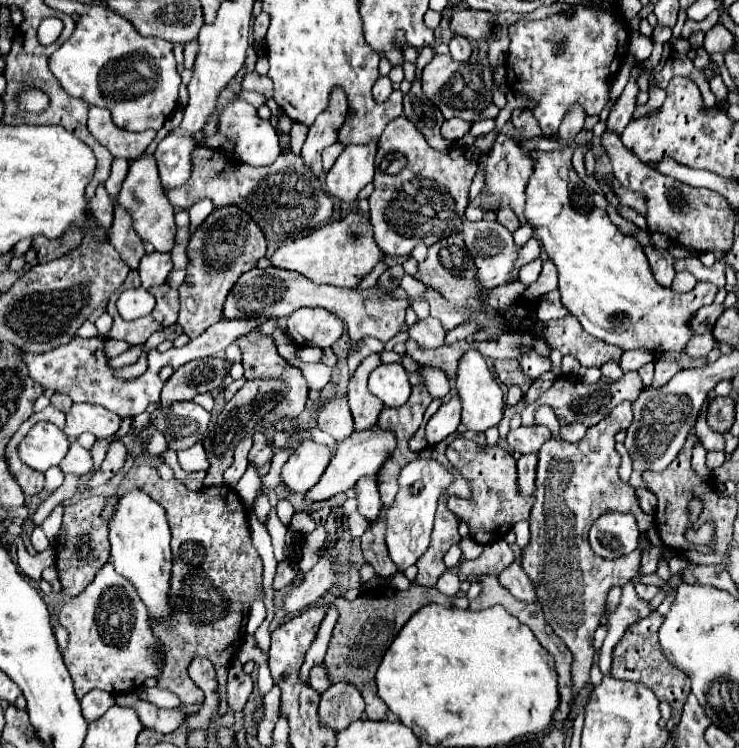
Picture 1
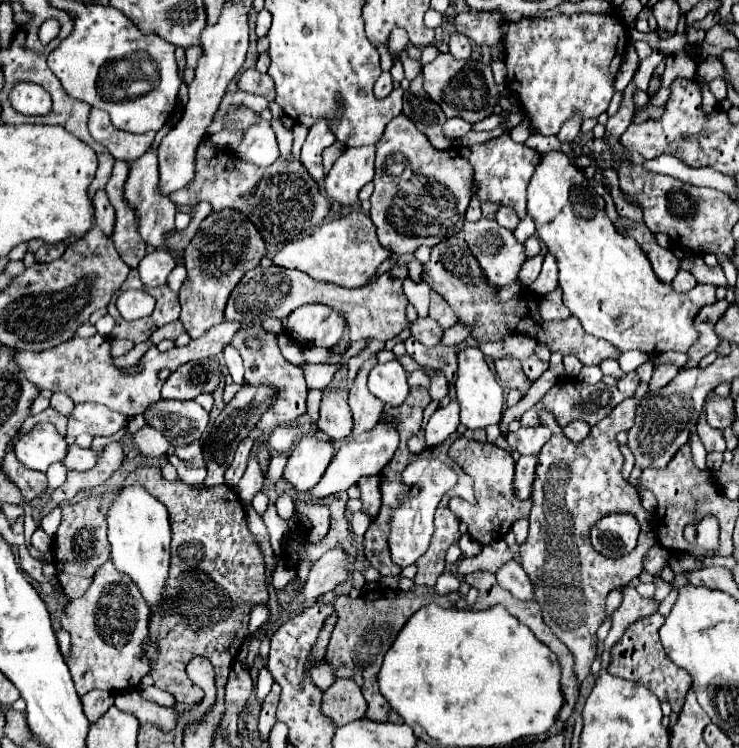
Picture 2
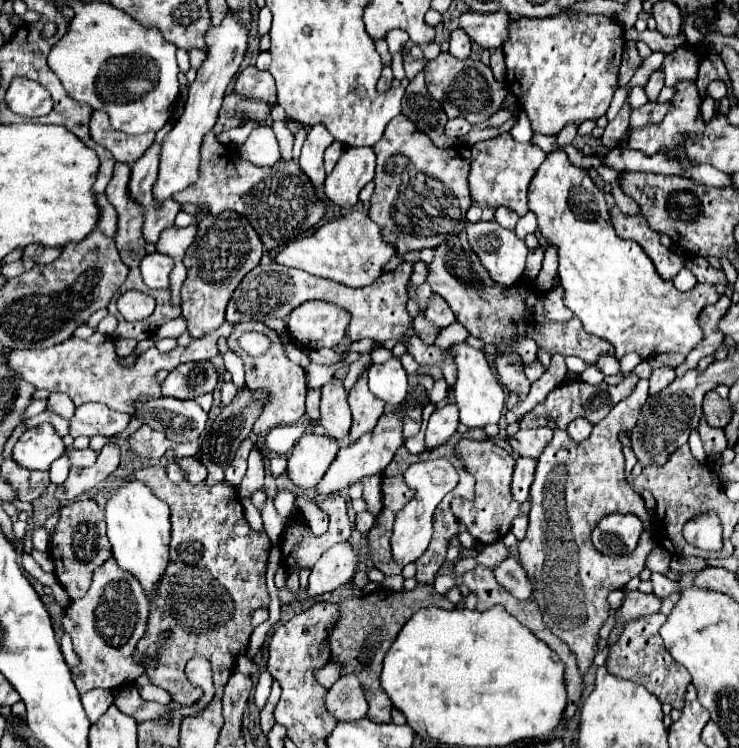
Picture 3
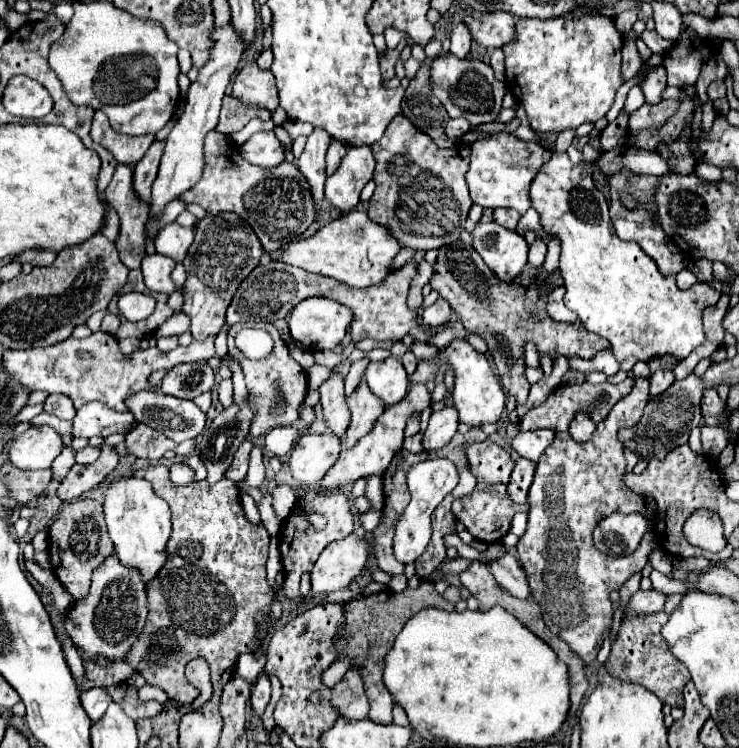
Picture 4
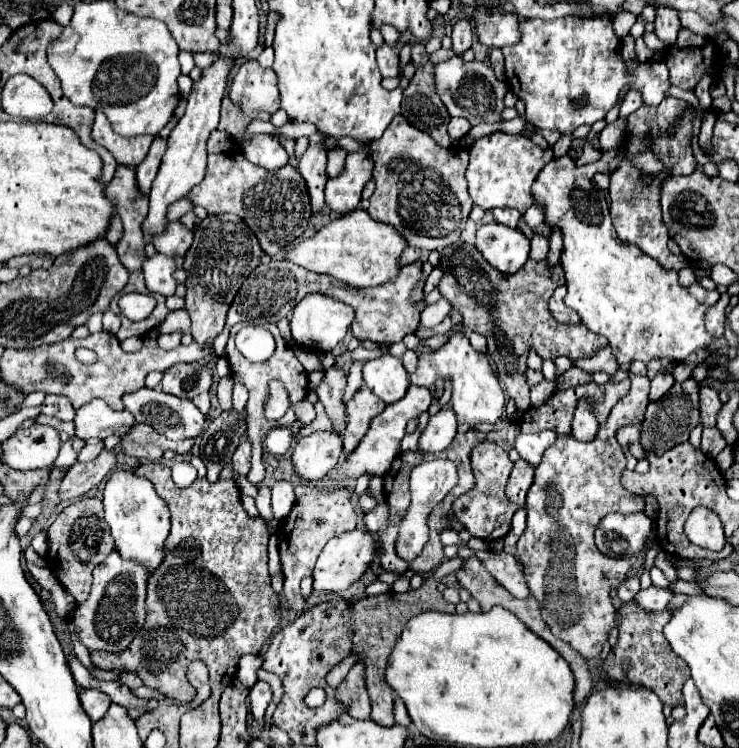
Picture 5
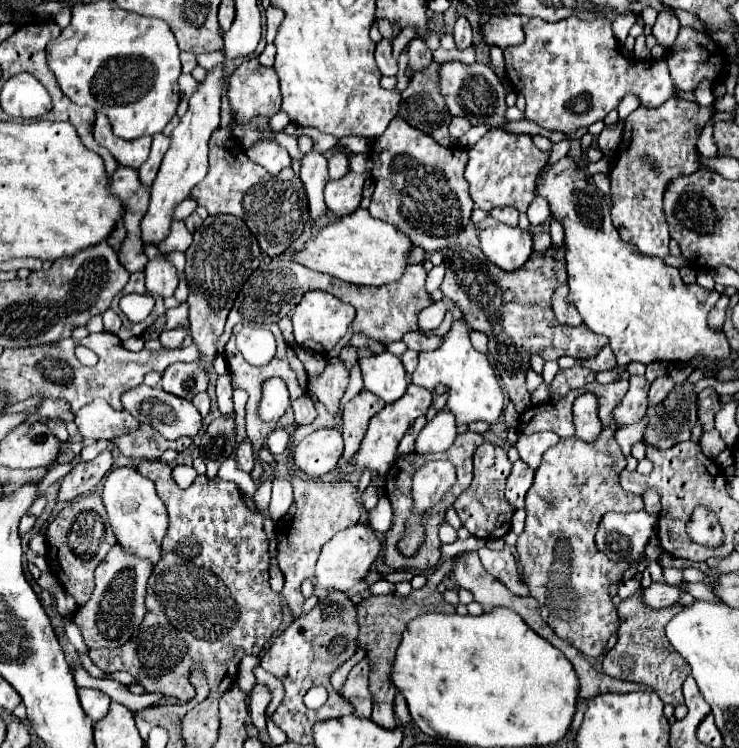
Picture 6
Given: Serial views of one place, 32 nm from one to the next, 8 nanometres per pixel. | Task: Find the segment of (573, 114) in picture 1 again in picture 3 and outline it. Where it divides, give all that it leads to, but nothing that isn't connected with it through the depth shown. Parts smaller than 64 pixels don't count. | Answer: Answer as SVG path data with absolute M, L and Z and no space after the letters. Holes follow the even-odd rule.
M568 124L562 132L558 132L558 148L562 150L562 148L566 148L568 144L572 144L572 140L574 140L574 136L576 136L576 126L572 126L572 124Z

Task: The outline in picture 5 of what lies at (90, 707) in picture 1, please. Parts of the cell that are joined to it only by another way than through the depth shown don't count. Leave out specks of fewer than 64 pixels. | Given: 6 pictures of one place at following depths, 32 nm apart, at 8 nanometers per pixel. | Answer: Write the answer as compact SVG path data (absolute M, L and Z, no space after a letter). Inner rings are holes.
M80 690L80 702L84 712L90 716L90 720L98 722L108 712L108 706L112 700L100 690Z

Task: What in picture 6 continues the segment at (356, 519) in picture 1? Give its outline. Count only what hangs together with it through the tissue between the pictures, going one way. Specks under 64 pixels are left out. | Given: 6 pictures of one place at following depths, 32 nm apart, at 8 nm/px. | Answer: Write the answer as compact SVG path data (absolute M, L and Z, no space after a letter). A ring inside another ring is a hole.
M380 486L380 488L378 488L378 504L376 504L376 508L370 510L368 524L370 524L376 532L384 534L384 532L392 526L392 518L394 518L392 504L390 504L388 498L384 496L384 486Z

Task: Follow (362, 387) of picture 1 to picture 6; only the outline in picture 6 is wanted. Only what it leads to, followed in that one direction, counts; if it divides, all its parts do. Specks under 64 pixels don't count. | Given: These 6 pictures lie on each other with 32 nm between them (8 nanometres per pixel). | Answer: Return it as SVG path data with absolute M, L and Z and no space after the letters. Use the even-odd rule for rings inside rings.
M362 390L356 398L352 398L344 406L344 424L342 424L342 434L344 434L344 454L342 460L348 464L352 462L352 456L360 450L364 432L368 428L370 418L386 406L384 400L378 396Z

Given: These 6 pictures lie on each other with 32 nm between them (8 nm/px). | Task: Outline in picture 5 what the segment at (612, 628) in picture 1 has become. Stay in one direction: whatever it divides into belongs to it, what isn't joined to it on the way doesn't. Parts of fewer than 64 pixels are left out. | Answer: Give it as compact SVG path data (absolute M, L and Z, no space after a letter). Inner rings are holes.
M650 586L648 590L640 590L634 598L638 602L638 606L642 606L648 612L656 612L656 610L664 610L670 600L674 598L674 590L672 588L658 588L658 586Z

